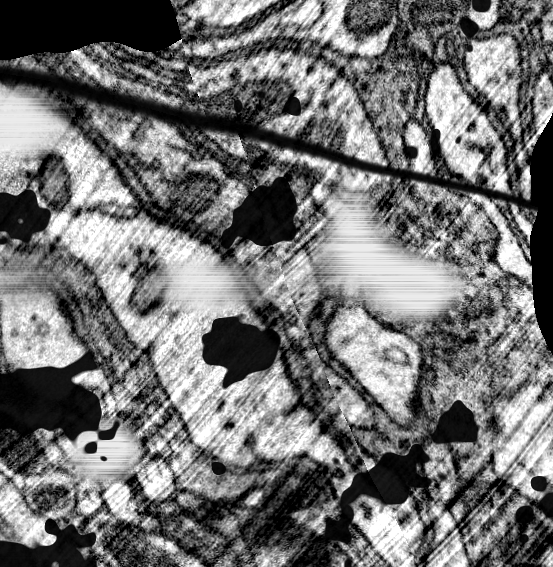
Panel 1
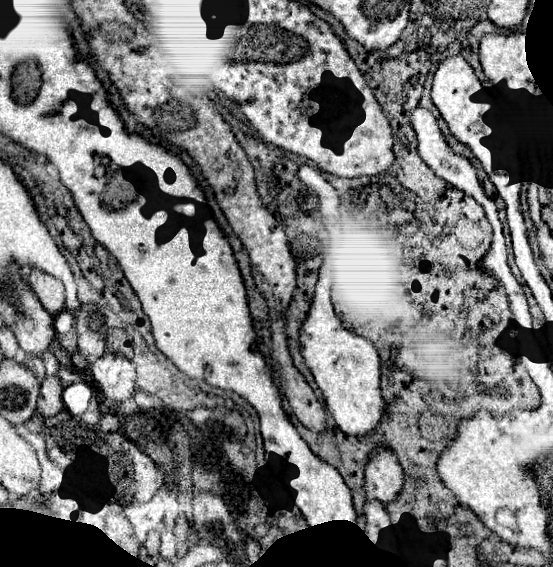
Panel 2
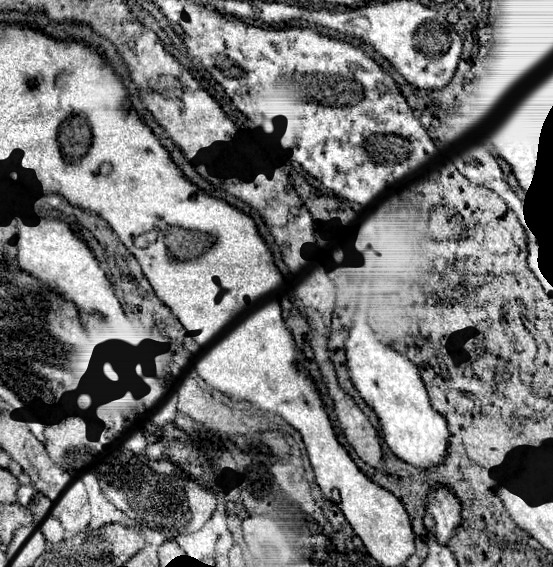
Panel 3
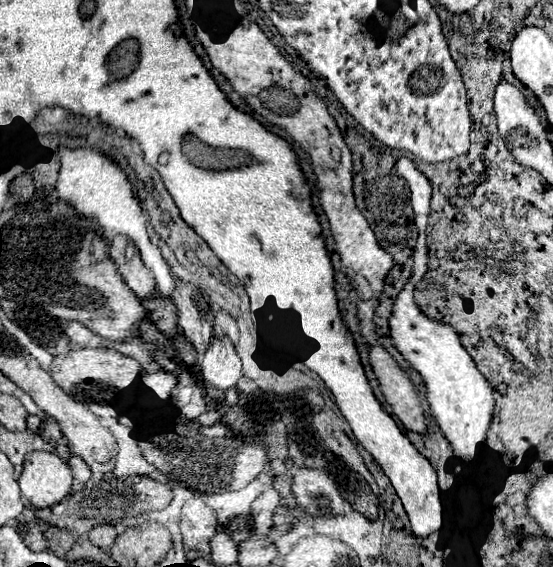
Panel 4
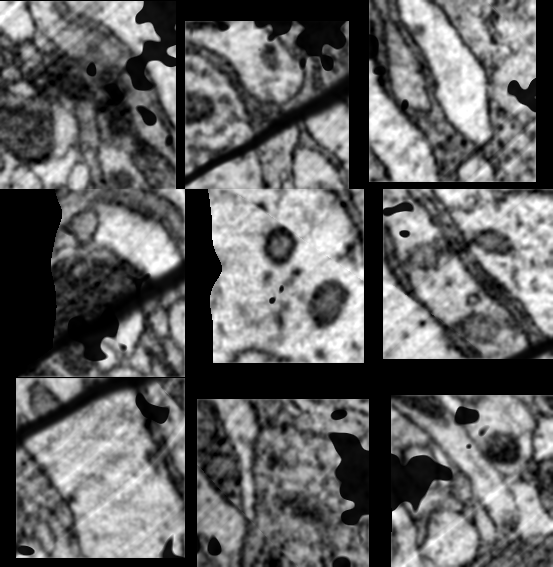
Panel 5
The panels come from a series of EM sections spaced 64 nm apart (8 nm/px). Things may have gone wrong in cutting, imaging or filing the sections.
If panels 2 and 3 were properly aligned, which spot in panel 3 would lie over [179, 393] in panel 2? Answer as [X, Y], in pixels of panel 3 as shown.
[223, 420]

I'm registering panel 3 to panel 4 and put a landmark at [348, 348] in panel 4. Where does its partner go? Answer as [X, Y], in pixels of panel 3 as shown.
[317, 392]

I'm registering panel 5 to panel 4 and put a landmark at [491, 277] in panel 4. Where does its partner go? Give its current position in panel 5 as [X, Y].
[309, 521]

